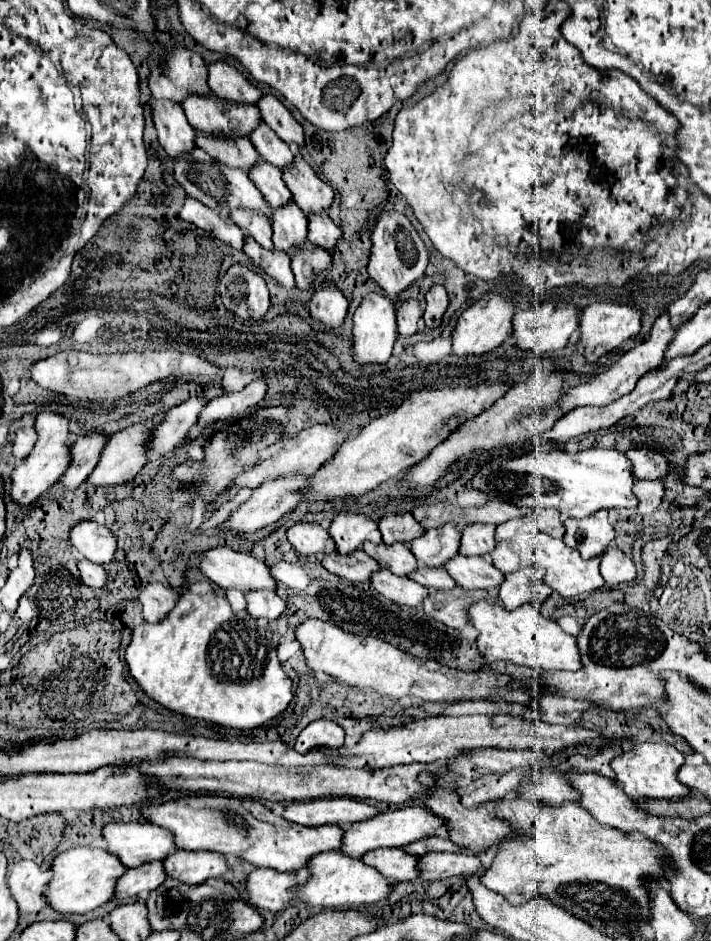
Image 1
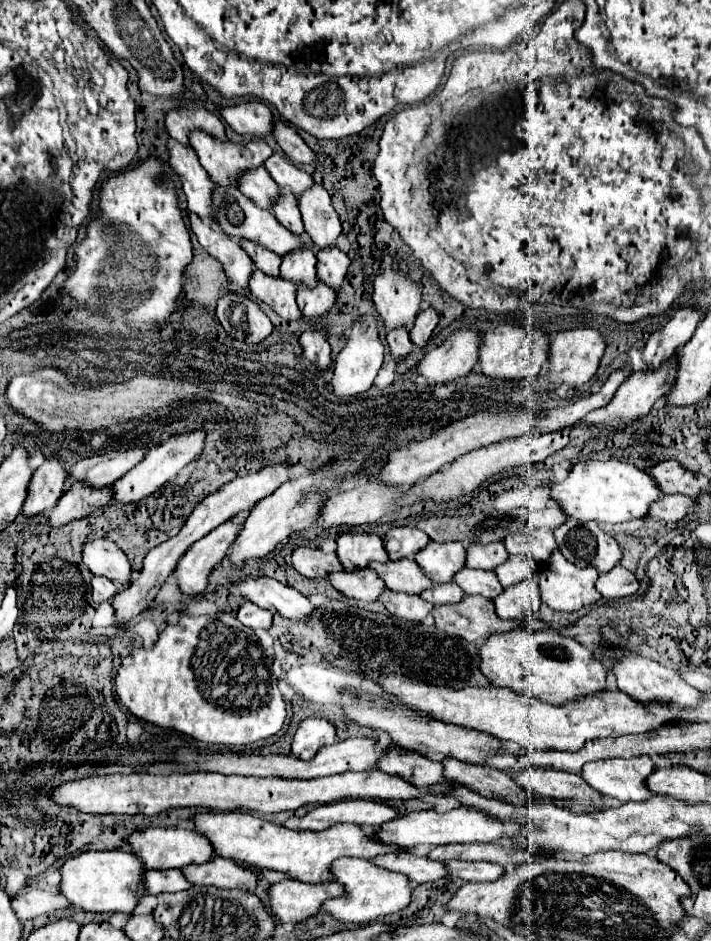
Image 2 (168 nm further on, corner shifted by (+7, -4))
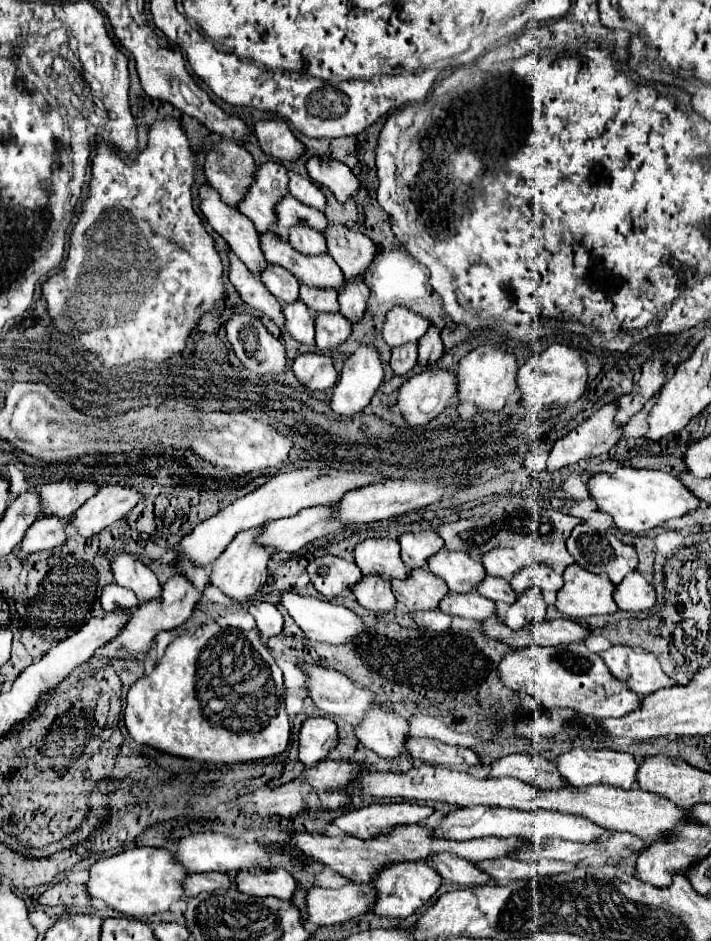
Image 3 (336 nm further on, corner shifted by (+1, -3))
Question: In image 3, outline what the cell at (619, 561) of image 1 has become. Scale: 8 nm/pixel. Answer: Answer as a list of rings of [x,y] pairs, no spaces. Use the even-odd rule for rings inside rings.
[[[631,572],[615,588],[615,602],[621,610],[643,612],[651,610],[657,604],[657,594],[655,588],[639,572]]]

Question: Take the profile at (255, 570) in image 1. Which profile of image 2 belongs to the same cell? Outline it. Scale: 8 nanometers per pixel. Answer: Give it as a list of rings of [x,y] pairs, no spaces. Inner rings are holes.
[[[247,575],[243,579],[235,579],[233,591],[237,591],[241,597],[249,599],[251,603],[263,609],[277,611],[283,617],[289,617],[295,621],[307,619],[313,611],[313,605],[305,595],[301,595],[297,589],[283,585],[271,577],[255,579],[253,575]]]

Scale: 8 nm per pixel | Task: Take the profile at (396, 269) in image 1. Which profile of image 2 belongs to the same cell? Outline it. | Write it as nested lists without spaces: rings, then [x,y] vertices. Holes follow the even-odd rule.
[[[385,269],[383,275],[375,275],[373,279],[373,303],[377,307],[377,313],[381,315],[387,331],[397,329],[401,325],[409,327],[415,315],[419,313],[421,303],[421,287],[407,275],[403,269]]]

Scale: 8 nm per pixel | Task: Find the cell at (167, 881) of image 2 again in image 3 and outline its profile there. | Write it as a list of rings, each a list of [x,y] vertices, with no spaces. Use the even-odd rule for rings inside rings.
[[[219,872],[191,874],[191,876],[185,878],[187,896],[197,896],[201,892],[213,892],[213,890],[219,890],[219,888],[237,888],[237,886],[227,874],[219,874]]]

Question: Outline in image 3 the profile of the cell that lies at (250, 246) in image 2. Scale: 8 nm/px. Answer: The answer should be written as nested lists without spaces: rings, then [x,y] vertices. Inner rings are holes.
[[[269,264],[265,276],[261,276],[261,282],[279,302],[291,304],[299,298],[299,284],[297,280],[293,280],[293,274],[285,272],[285,268],[277,268],[275,264]]]

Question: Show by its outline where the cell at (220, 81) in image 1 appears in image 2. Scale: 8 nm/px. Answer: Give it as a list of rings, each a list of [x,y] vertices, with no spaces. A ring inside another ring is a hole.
[[[245,101],[239,105],[227,105],[219,109],[223,121],[239,135],[261,137],[271,133],[271,109],[261,101]]]

